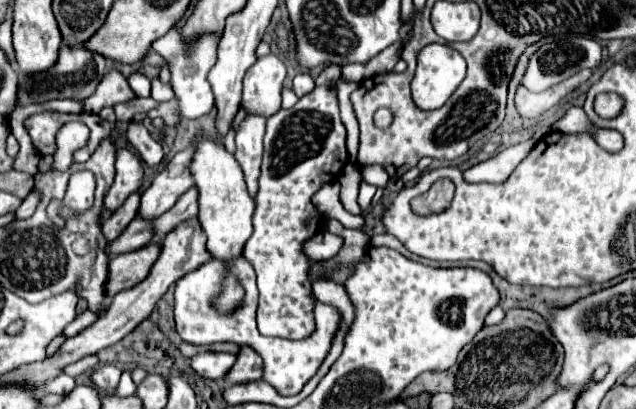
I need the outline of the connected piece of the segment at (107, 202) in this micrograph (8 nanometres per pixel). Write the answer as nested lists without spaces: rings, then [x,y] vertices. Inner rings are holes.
[[[118,148],[116,178],[104,196],[102,208],[108,212],[120,208],[122,202],[128,198],[128,194],[134,192],[134,182],[142,182],[142,176],[144,176],[144,166],[140,156],[128,148]]]

